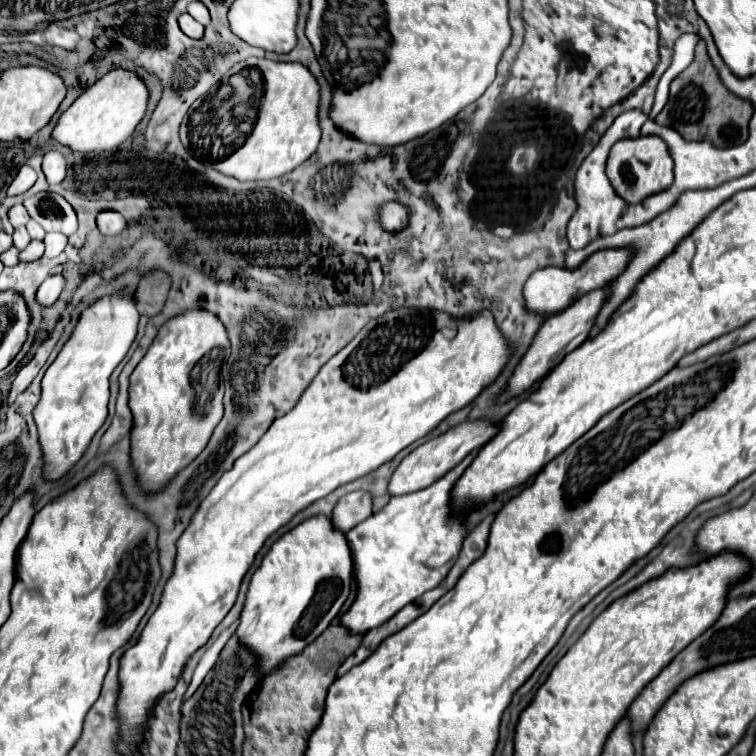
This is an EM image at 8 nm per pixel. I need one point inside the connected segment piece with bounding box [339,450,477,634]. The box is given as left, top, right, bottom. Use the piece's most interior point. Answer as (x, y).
(400, 552)

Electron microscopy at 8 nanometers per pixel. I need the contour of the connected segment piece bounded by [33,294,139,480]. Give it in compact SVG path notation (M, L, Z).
M129 294L101 298L87 308L57 360L47 368L41 382L41 400L33 410L39 444L45 460L45 480L63 478L87 452L91 438L107 418L109 376L125 358L137 334L139 312Z

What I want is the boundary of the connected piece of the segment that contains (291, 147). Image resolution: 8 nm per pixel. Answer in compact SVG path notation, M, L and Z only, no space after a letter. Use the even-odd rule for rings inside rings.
M249 58L245 64L239 62L237 68L231 70L241 72L241 68L257 68L257 72L261 72L261 80L265 80L265 92L261 92L261 108L257 108L257 124L253 124L249 140L245 140L237 152L229 152L225 160L213 160L213 170L237 178L239 182L279 178L303 164L319 144L319 84L303 64Z

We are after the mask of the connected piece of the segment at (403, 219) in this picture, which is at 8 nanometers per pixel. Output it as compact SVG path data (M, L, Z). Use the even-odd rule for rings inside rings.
M385 202L377 208L379 212L379 224L381 228L385 228L385 232L389 234L397 234L399 230L405 230L409 224L409 216L411 210L405 208L405 204L401 202Z

